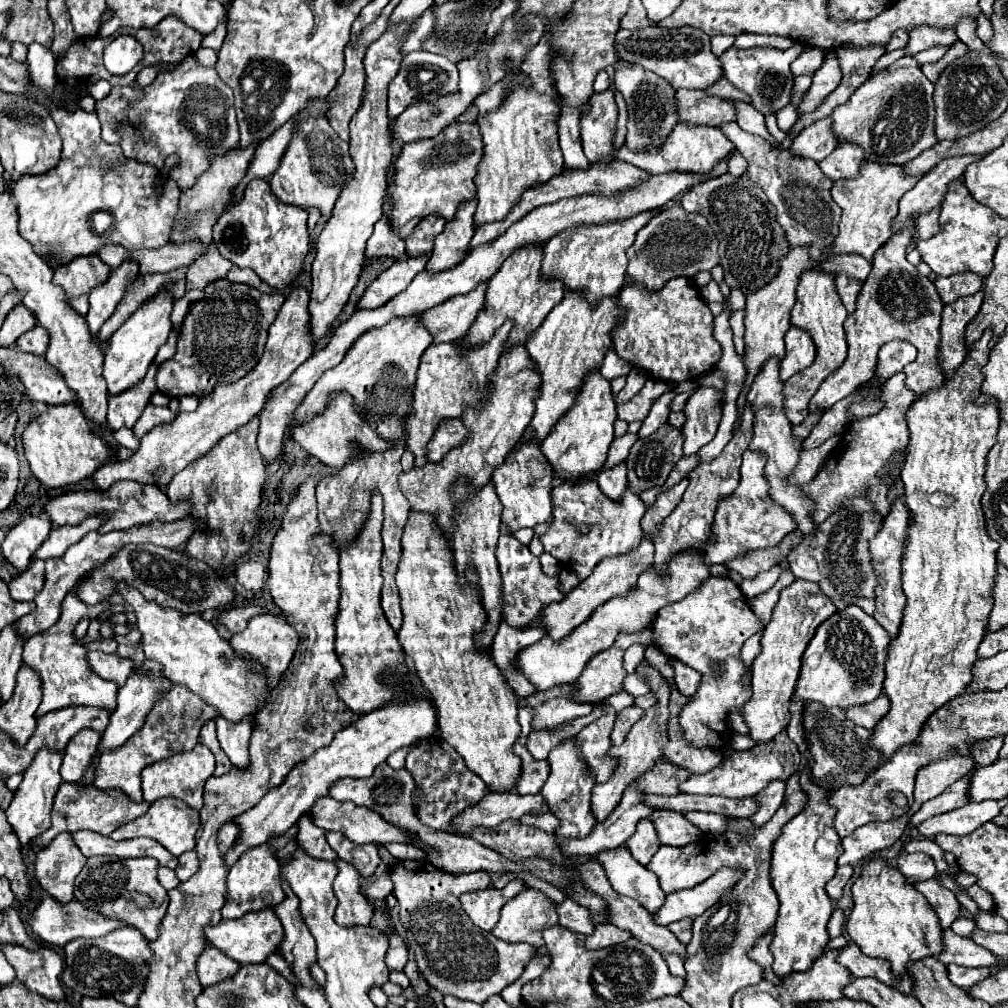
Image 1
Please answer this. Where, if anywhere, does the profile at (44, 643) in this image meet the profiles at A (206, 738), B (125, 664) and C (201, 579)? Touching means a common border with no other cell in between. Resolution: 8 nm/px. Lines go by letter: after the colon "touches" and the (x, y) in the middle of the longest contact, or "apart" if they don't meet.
A: apart
B: touches (97, 673)
C: touches (86, 602)

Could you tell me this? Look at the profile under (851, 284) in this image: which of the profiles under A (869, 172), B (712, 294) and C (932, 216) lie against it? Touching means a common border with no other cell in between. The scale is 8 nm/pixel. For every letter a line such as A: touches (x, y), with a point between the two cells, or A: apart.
A: apart
B: apart
C: apart

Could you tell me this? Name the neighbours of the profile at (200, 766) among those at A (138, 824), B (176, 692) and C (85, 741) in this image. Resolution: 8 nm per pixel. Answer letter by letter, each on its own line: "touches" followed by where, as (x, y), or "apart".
A: touches (176, 798)
B: touches (156, 762)
C: apart

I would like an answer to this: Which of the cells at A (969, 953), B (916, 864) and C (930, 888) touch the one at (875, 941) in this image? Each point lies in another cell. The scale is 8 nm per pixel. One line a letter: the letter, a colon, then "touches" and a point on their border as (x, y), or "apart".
A: touches (941, 944)
B: touches (903, 876)
C: touches (929, 906)

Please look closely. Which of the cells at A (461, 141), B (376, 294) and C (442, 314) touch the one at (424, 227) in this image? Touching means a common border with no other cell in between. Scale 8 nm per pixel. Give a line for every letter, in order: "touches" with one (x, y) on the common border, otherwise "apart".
A: touches (424, 218)
B: touches (419, 255)
C: apart

